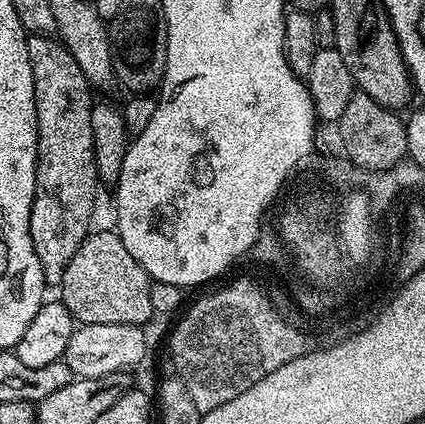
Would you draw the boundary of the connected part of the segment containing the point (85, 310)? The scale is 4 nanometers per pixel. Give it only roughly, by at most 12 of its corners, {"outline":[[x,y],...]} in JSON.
{"outline":[[113,229],[68,260],[61,302],[75,323],[145,327],[146,270]]}

